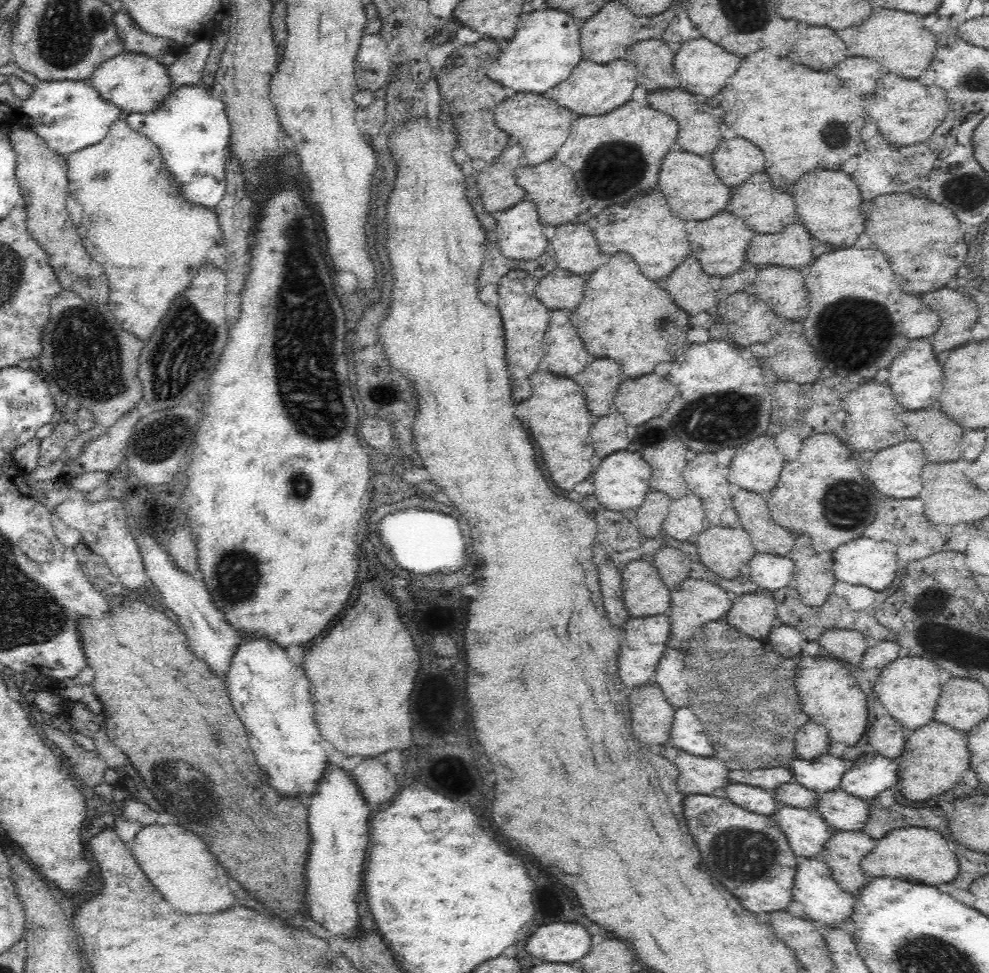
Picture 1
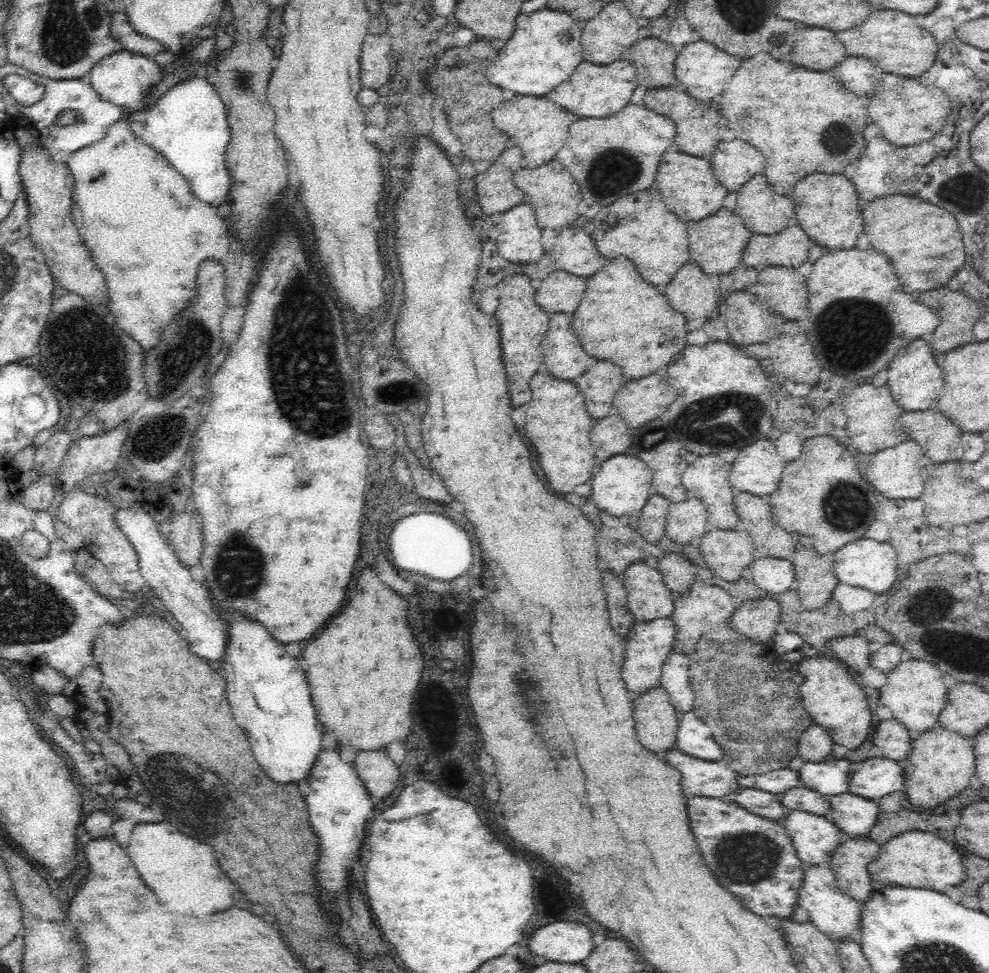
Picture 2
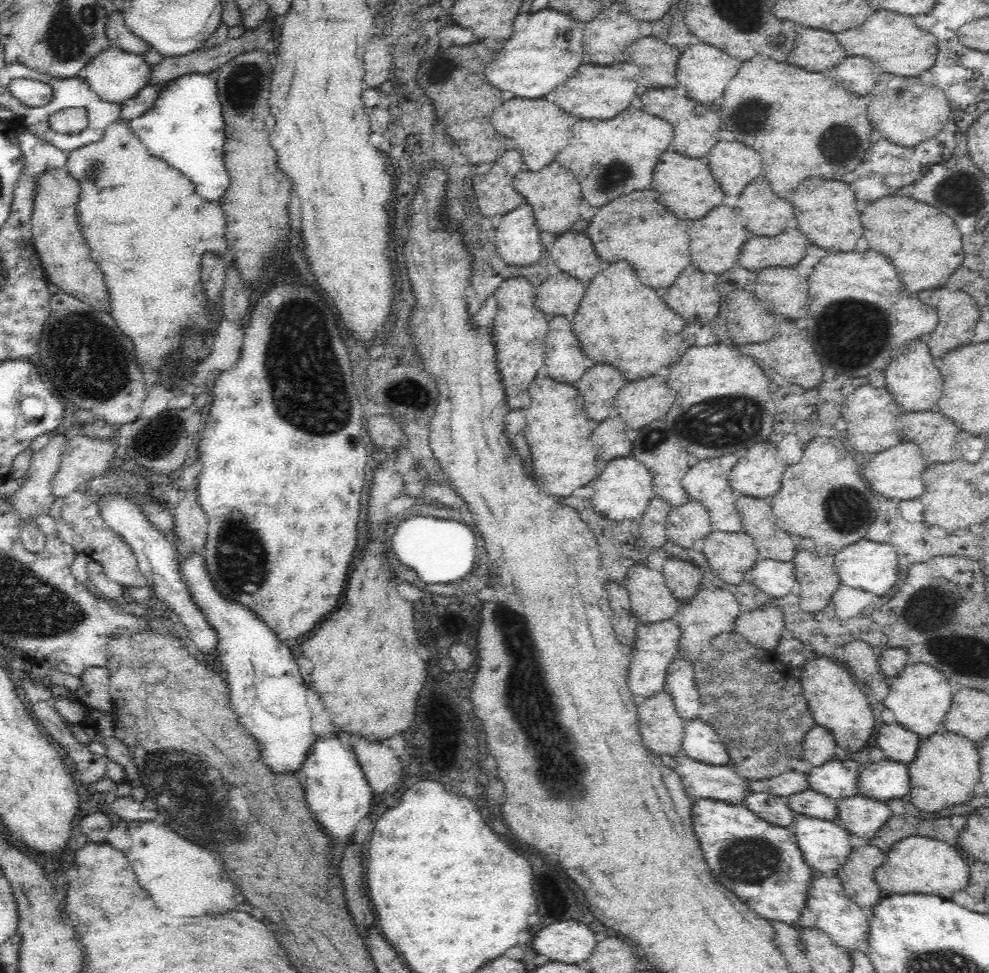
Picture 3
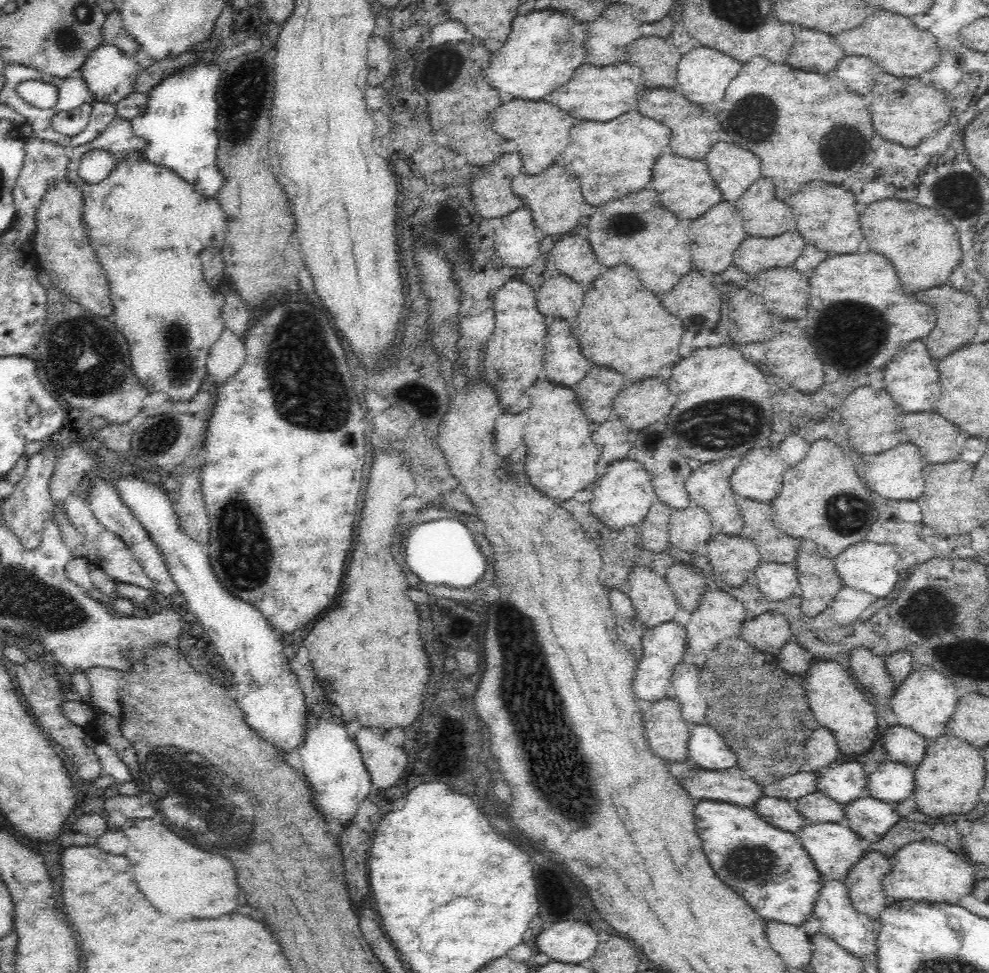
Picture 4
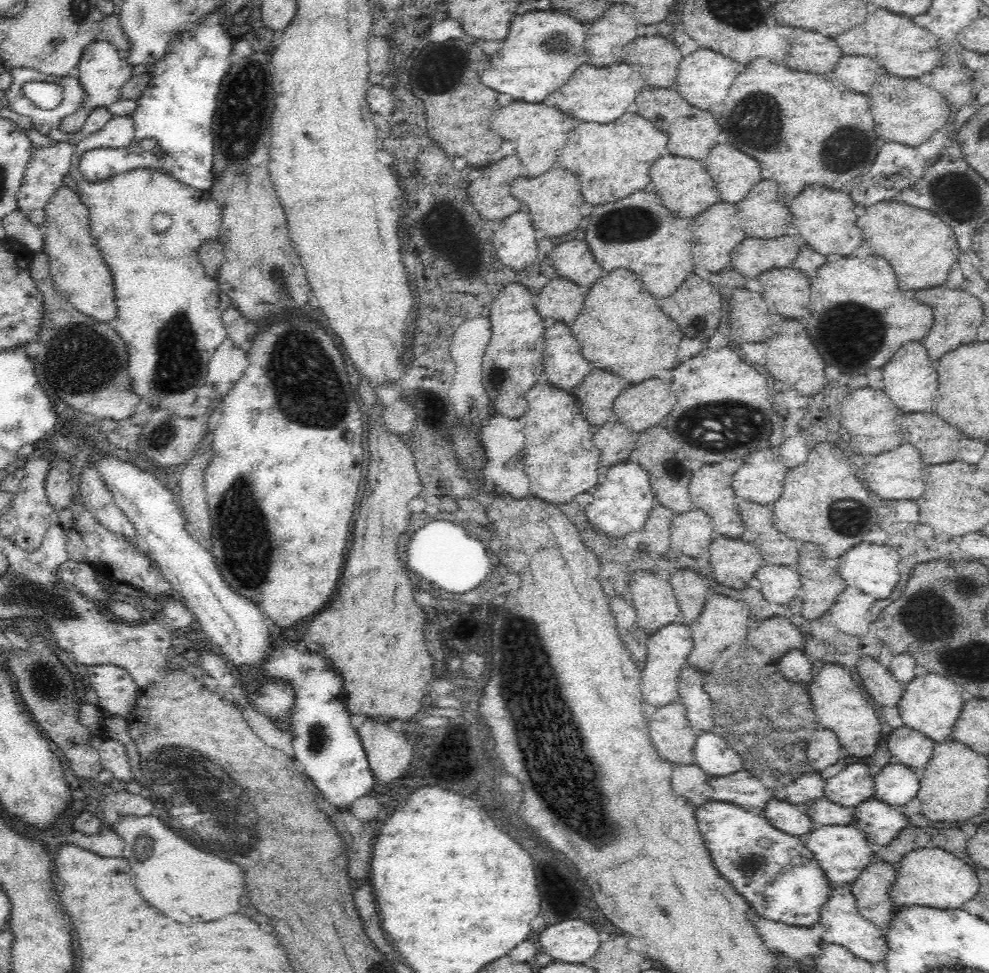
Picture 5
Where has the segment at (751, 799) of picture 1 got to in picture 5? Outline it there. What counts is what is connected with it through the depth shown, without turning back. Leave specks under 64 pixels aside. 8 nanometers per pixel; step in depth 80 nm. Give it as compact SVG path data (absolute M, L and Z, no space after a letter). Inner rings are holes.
M772 799L772 802L768 802L762 816L768 819L771 826L790 836L805 839L809 832L814 830L810 817L797 806L781 800Z

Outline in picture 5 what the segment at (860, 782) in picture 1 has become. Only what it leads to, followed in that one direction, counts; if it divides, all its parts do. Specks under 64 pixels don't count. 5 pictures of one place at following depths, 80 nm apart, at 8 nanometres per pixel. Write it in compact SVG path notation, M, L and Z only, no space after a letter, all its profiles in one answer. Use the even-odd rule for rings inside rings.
M902 762L884 765L873 777L873 798L899 809L911 803L920 788L920 773Z

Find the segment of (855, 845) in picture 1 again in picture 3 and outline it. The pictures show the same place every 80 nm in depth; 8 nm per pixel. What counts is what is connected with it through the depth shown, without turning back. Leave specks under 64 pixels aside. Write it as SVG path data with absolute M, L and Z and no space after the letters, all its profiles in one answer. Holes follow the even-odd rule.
M876 846L856 848L836 872L844 891L860 908L873 908L885 897L876 883L875 872L885 861L885 853Z

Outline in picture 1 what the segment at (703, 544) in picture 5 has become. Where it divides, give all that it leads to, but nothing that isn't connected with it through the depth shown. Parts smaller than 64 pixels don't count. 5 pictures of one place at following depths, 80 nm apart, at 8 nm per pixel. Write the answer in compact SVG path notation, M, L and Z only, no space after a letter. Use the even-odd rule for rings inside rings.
M688 492L685 497L670 501L669 513L663 522L665 534L688 542L692 534L701 533L706 527L702 501L694 493Z

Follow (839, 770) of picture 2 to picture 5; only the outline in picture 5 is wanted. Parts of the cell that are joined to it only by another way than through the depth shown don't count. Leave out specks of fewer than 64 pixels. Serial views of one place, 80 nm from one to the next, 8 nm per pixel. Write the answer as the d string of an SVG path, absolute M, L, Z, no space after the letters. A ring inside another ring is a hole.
M864 763L850 764L825 781L825 797L839 806L857 809L874 796L875 780Z

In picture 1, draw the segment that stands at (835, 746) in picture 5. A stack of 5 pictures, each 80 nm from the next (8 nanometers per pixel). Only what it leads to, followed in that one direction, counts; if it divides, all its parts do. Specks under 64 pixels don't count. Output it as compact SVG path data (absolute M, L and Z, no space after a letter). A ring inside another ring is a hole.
M809 721L795 734L795 752L802 760L812 760L830 752L828 731Z

